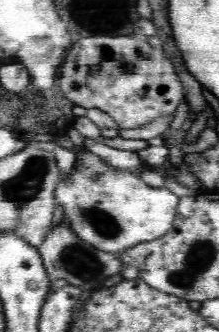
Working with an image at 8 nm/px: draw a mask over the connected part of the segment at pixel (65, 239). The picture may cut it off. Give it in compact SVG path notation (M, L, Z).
M63 218L39 245L38 252L41 254L43 265L51 279L65 279L69 285L79 287L79 291L89 291L92 293L102 290L102 283L119 273L124 268L122 261L115 258L108 251L101 251L93 244L81 240L69 226L67 218Z

